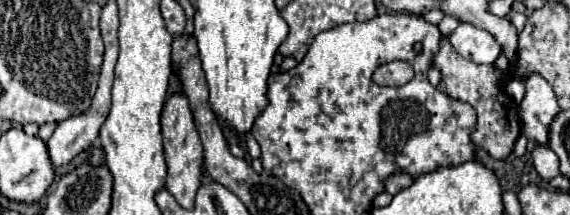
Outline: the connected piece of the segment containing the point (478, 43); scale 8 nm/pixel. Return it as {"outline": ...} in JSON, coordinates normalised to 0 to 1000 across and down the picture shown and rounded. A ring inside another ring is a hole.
{"outline":[[[807,112],[789,167],[796,233],[835,298],[867,298],[877,260],[877,214],[858,149],[839,140],[828,112]]]}

